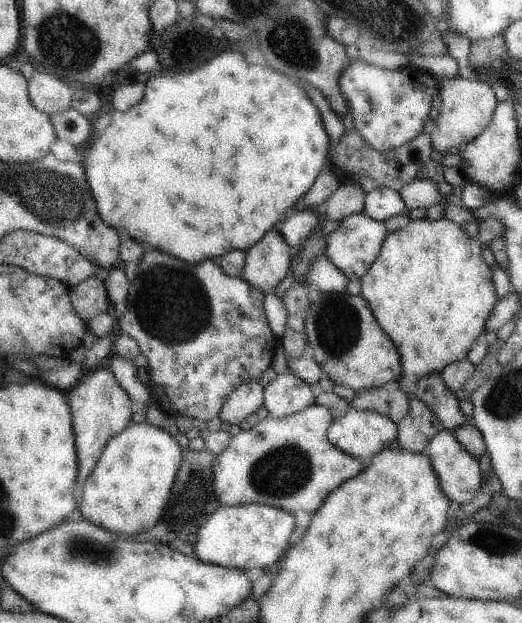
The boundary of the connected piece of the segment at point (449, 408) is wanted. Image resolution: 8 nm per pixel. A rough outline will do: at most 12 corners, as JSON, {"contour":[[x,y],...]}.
{"contour":[[441,375],[422,379],[413,392],[444,430],[470,423]]}

